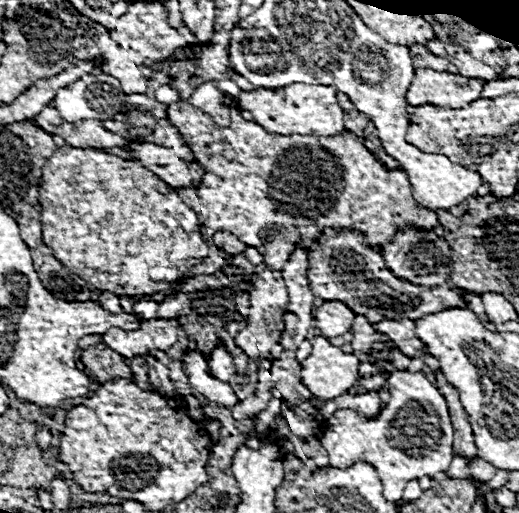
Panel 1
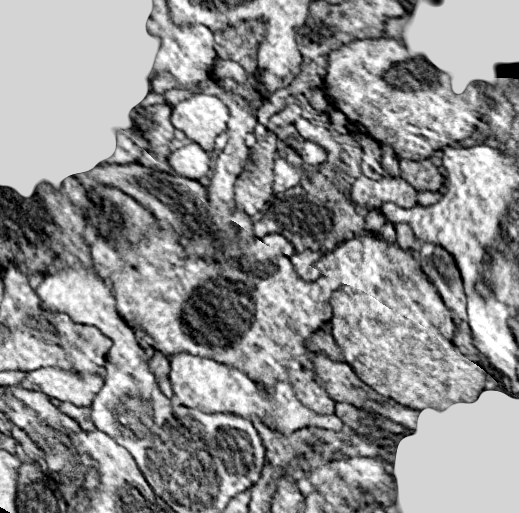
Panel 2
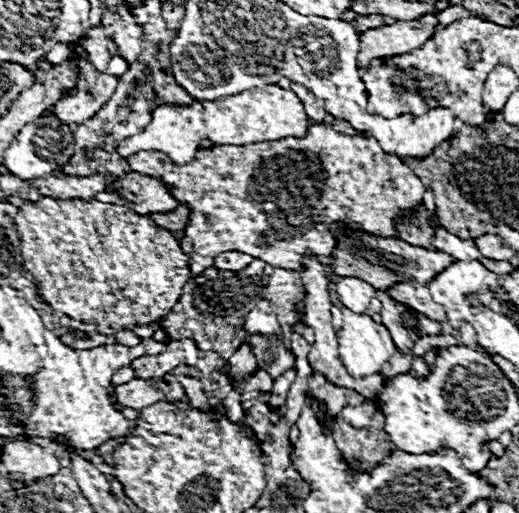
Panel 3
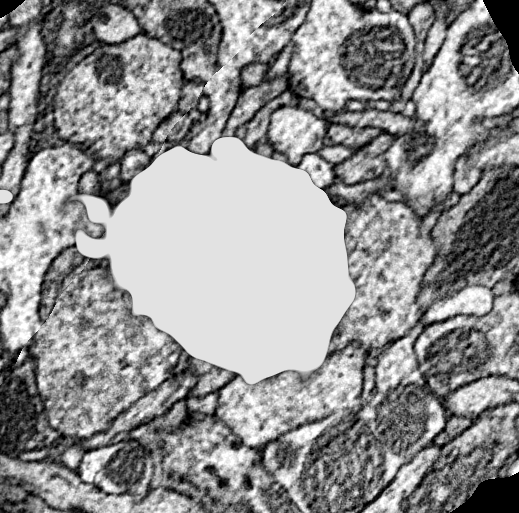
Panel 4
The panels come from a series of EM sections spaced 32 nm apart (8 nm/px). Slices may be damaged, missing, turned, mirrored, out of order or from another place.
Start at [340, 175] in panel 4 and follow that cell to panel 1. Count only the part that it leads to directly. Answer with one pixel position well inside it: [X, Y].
[402, 331]

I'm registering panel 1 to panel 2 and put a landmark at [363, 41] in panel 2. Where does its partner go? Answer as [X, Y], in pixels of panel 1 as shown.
[179, 499]

